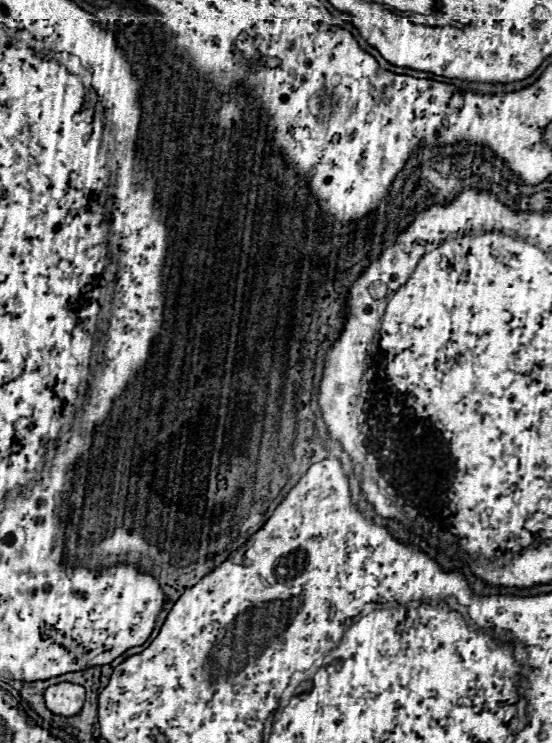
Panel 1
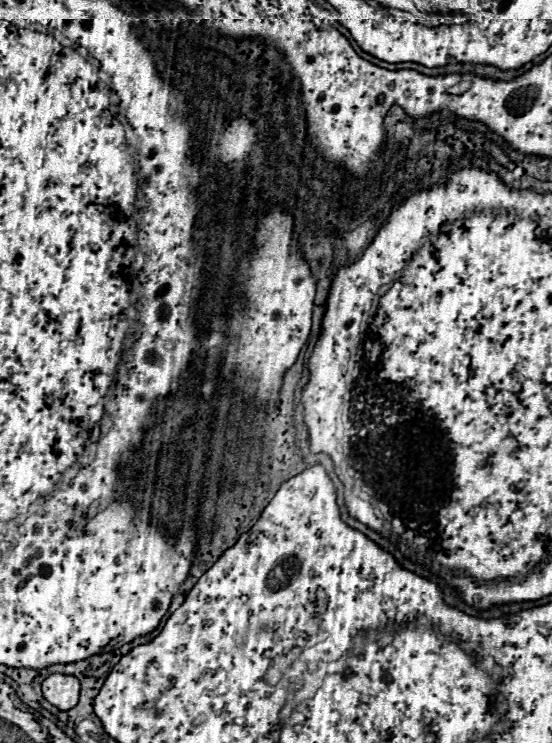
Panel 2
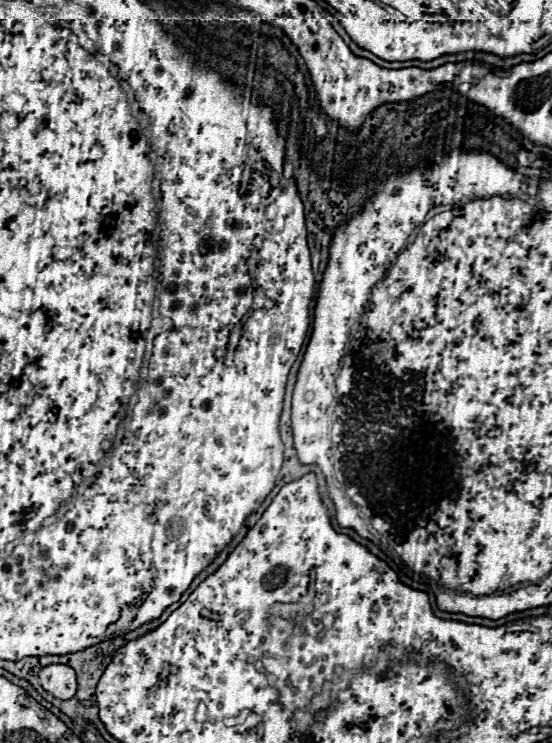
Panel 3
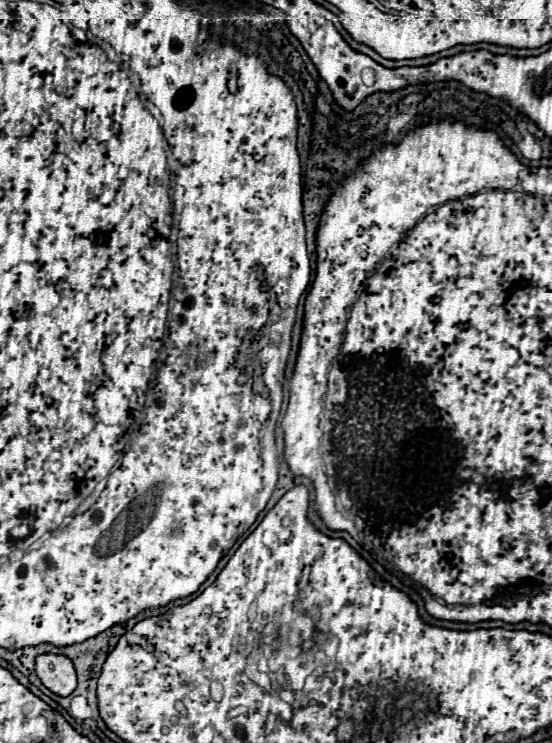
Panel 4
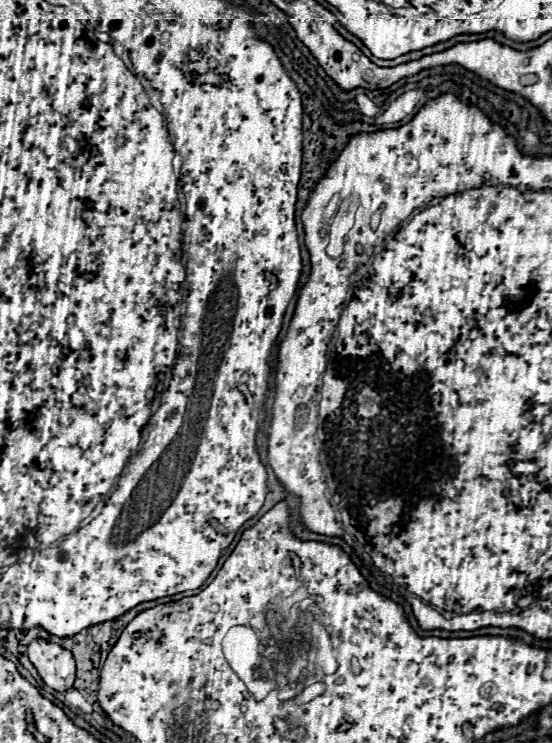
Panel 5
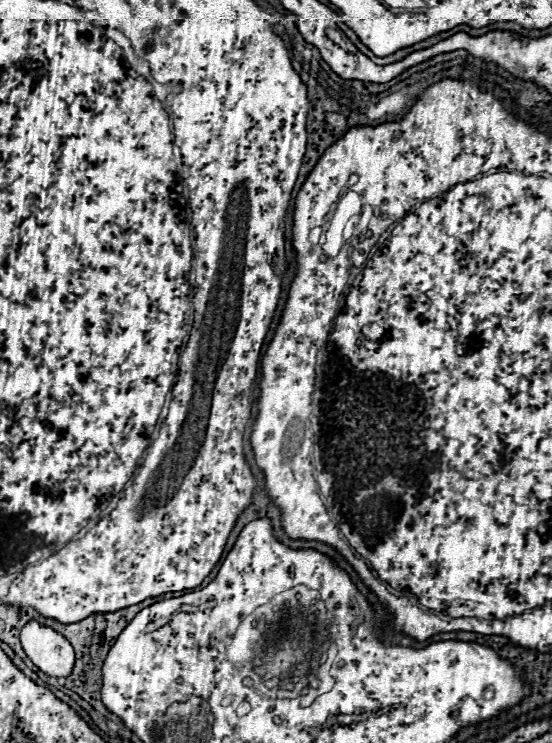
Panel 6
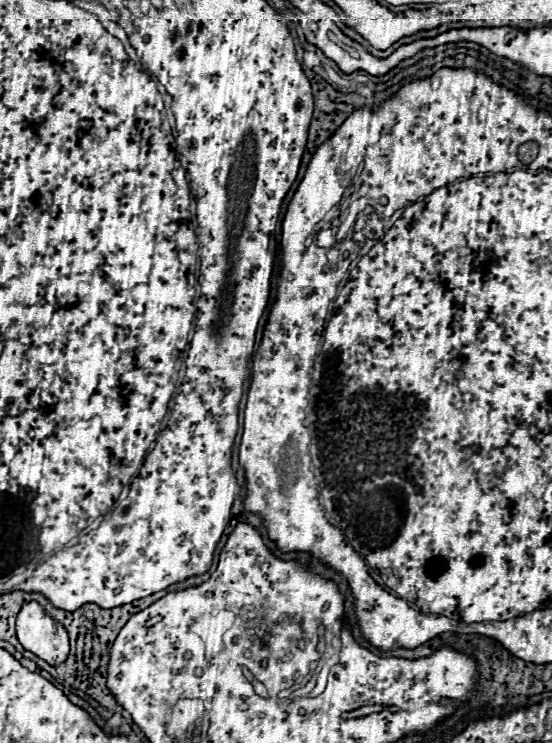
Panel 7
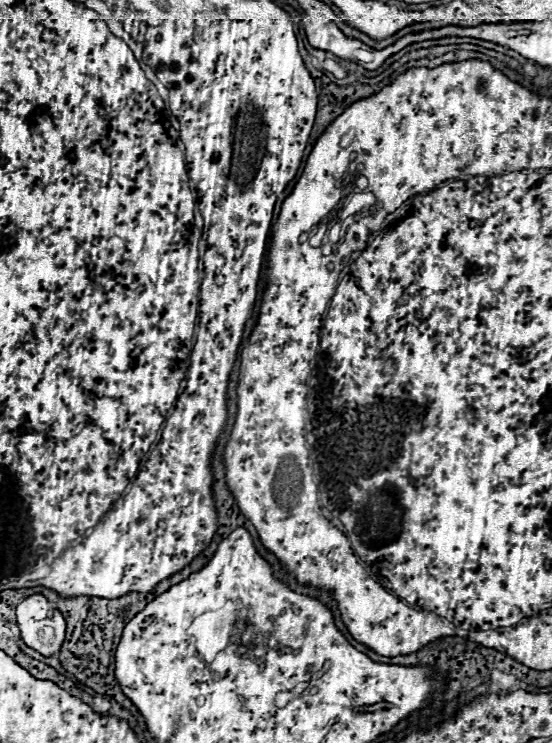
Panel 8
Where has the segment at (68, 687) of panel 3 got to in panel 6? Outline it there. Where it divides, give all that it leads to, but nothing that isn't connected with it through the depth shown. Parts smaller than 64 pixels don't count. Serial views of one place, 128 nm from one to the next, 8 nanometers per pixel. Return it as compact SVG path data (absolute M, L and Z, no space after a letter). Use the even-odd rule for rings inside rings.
M30 622L22 628L20 642L28 658L44 674L54 678L68 678L74 668L74 650L70 642L52 628Z

